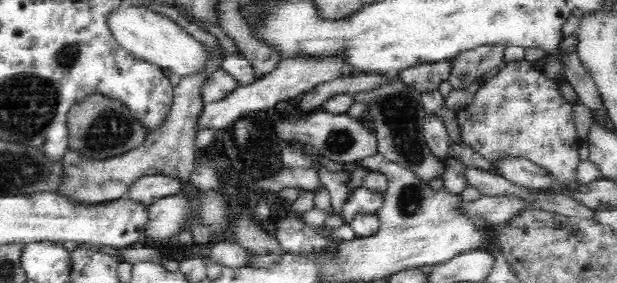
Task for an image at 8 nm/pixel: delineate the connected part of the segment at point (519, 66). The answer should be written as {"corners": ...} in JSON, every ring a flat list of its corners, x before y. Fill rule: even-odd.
{"corners":[[527,59,504,62,501,66,501,70,495,76,485,80,478,88,469,105,454,111,461,138,488,161,501,156,520,156,530,160,531,163,541,166,550,177,550,192,566,192,567,185,576,180,577,166,580,162,577,150,581,141,572,117,573,105,559,92,559,83,539,71]]}

